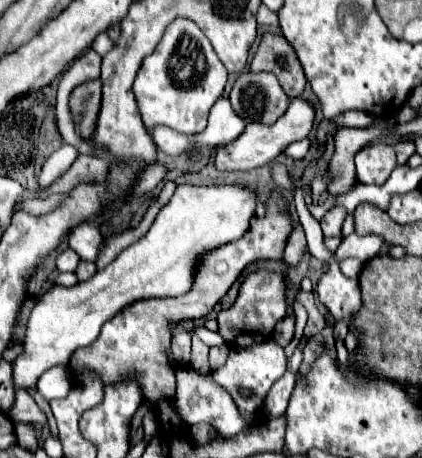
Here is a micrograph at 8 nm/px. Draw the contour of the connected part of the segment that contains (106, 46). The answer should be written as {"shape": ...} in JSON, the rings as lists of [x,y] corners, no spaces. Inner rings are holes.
{"shape":[[[100,34],[100,36],[96,36],[96,40],[92,44],[92,50],[96,50],[100,56],[104,56],[112,46],[114,46],[114,42],[108,38],[108,34]]]}

